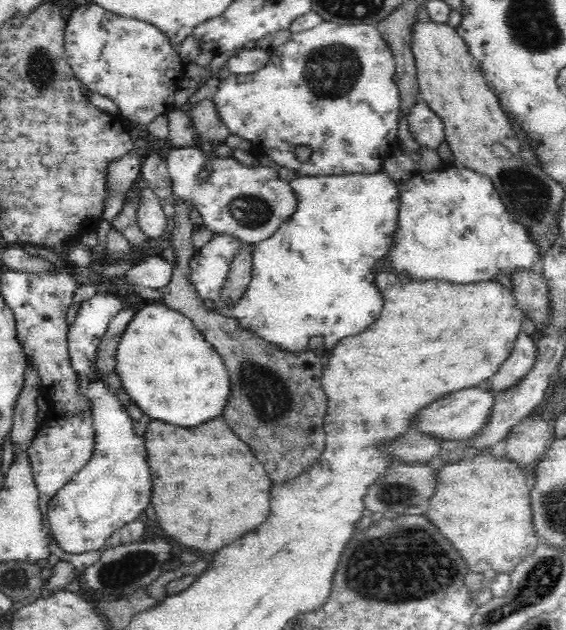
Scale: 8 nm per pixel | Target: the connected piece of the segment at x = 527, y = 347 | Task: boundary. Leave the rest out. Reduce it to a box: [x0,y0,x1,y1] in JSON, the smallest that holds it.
[482,329,537,393]

